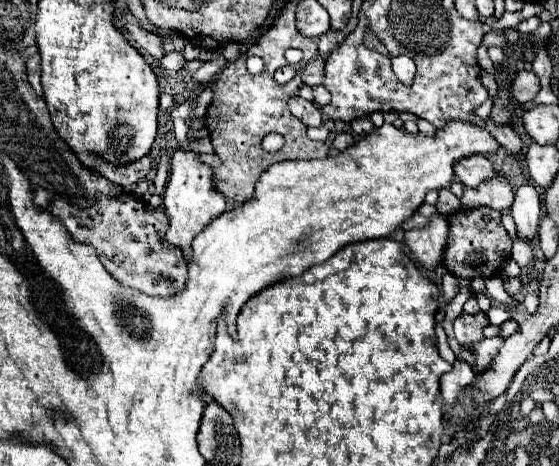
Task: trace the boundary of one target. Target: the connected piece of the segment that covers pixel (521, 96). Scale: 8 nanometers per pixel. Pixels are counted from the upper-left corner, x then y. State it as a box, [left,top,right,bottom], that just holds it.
[510,70,540,102]

